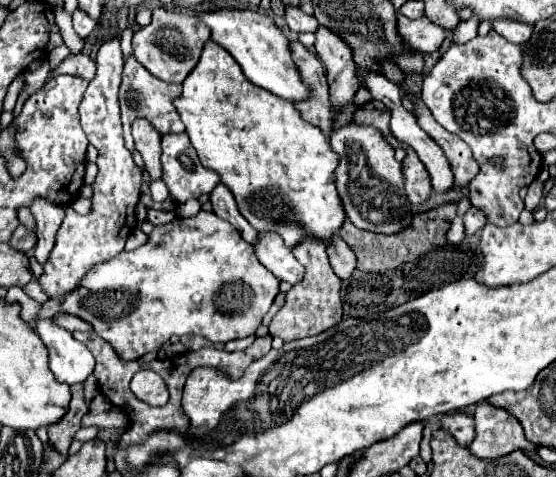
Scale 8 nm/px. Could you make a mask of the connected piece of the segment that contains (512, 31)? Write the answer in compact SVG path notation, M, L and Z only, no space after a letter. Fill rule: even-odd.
M492 21L492 27L512 43L524 43L530 39L532 33L532 25L520 21Z

